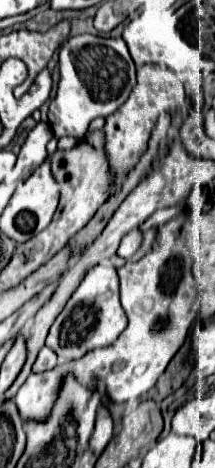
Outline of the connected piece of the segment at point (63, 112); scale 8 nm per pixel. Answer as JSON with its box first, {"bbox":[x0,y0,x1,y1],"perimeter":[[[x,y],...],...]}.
{"bbox":[50,35,136,139],"perimeter":[[[76,35],[70,37],[60,47],[60,81],[58,81],[58,93],[50,103],[50,125],[54,117],[54,135],[56,139],[62,137],[84,137],[88,131],[88,125],[96,117],[108,117],[112,115],[130,95],[130,91],[136,85],[136,65],[128,53],[128,47],[124,45],[124,39],[102,39],[96,35]]]}

